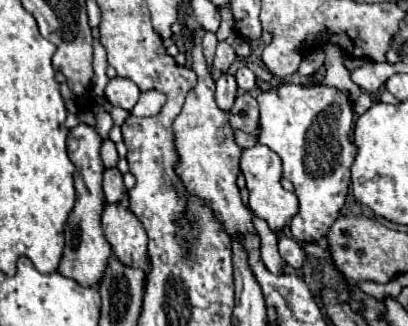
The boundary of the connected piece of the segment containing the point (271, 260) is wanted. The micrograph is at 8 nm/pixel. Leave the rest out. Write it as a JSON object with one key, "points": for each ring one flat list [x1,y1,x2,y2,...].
{"points":[[253,215,253,223,261,235,261,259,263,259,265,267,273,275,281,275,285,271,285,261,277,251,277,235,273,235,269,231,269,227,267,227,267,223,263,223,263,219,255,219,255,215]]}

